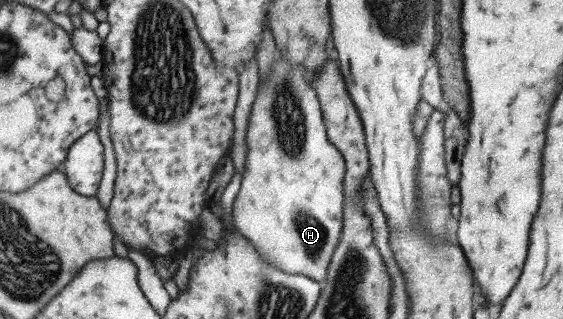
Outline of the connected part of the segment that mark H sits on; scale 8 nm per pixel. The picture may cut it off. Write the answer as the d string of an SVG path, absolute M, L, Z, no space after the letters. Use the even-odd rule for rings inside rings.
M275 48L273 70L263 85L257 87L245 142L247 157L241 173L241 187L231 206L231 221L235 229L249 239L253 249L271 267L287 275L303 275L322 282L339 241L343 225L344 159L328 140L317 94L307 81L302 66L289 66Z

